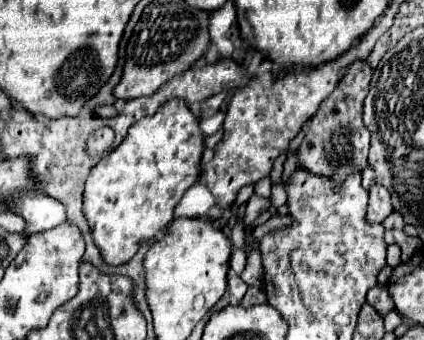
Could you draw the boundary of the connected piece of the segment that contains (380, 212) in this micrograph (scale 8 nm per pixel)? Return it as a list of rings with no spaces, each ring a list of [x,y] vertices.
[[[371,185],[369,189],[369,205],[367,205],[367,223],[383,223],[385,217],[393,211],[391,207],[391,195],[387,193],[387,189],[383,189],[381,185]]]

